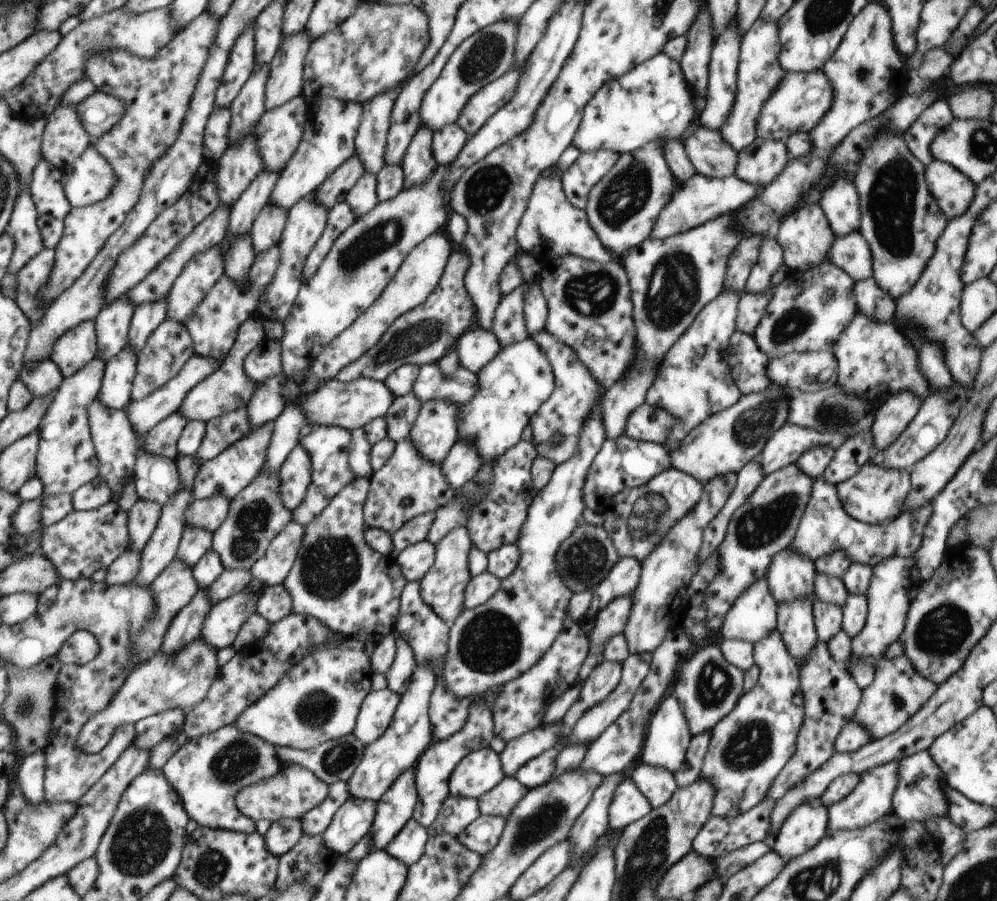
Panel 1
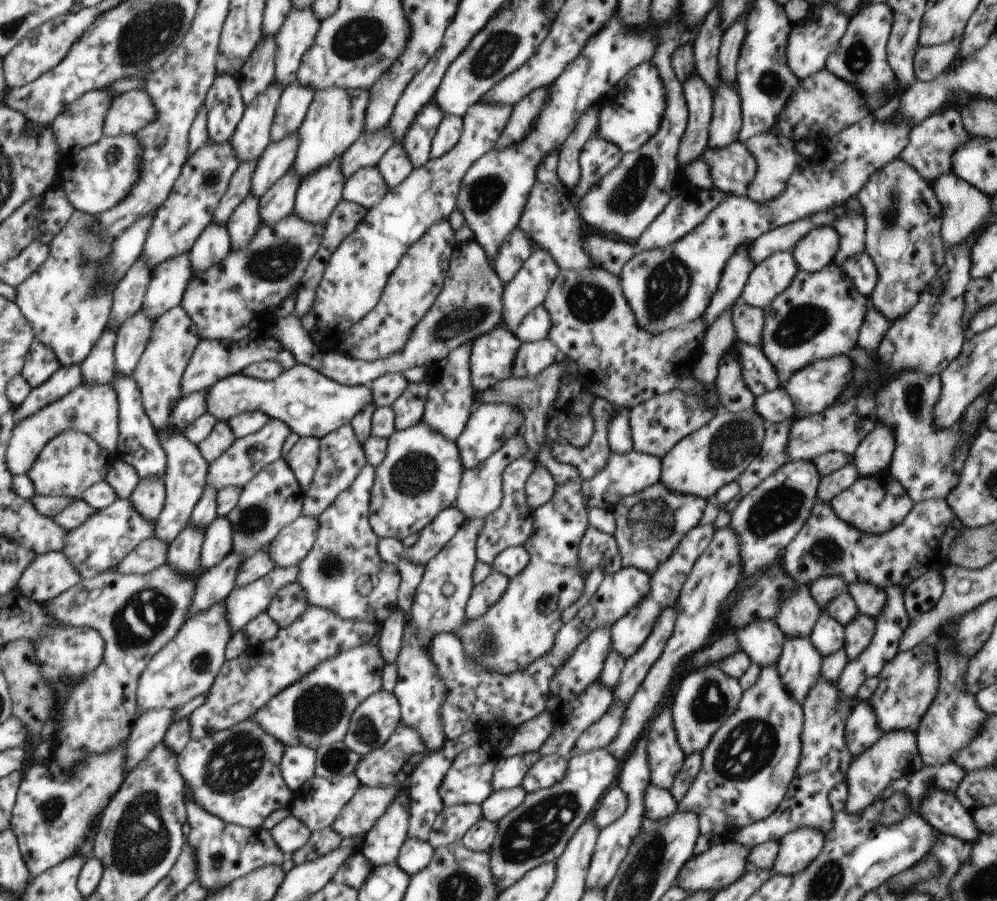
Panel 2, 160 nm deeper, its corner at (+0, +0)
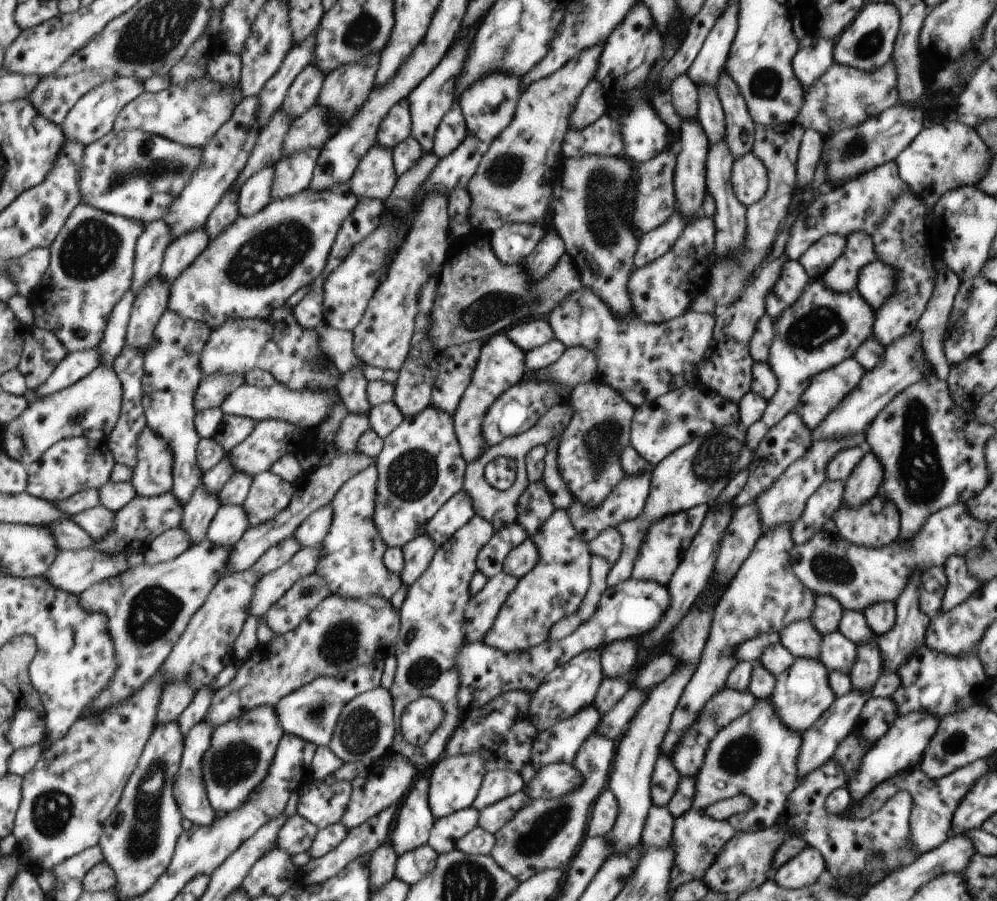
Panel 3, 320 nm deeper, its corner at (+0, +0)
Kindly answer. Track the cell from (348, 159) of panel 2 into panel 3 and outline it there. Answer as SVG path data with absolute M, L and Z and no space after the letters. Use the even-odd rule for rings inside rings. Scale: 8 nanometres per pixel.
M407 98L400 100L392 106L376 132L376 146L394 148L402 140L411 136L411 118L409 101Z

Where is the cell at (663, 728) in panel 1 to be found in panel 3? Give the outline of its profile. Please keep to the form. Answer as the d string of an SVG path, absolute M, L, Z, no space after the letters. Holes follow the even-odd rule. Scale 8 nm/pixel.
M660 752L651 780L652 804L654 806L667 806L681 780L680 772L674 766L673 756L666 756Z

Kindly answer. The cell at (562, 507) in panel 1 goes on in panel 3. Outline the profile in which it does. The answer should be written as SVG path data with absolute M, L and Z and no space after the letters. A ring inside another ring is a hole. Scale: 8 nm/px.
M567 509L554 510L552 516L529 537L538 550L538 564L518 580L516 588L500 608L492 628L481 641L504 653L526 652L547 642L550 630L580 607L590 586L592 554L587 543L574 530Z

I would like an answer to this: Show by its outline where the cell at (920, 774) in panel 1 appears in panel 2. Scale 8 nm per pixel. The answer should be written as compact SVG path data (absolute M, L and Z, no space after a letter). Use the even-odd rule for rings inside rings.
M930 786L930 792L922 800L918 814L926 822L934 824L934 830L940 835L950 834L968 843L976 842L980 836L972 815L958 802L955 792L944 792Z

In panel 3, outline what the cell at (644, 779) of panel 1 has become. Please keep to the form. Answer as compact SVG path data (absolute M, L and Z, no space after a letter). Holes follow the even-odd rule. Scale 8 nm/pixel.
M650 806L641 843L646 846L666 846L671 844L674 818L667 806Z

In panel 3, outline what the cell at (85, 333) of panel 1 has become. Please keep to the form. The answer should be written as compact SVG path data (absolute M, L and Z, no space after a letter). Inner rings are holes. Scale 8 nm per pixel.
M81 203L76 206L50 246L51 260L48 270L44 272L38 286L30 292L29 306L34 314L32 327L54 333L68 354L99 347L111 313L131 289L135 252L143 233L144 225L138 220L114 216L88 204Z

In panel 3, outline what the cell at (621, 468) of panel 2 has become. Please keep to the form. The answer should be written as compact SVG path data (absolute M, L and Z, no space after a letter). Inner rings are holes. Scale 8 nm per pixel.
M644 472L644 474L636 474L636 476L625 475L616 488L610 492L610 495L596 510L590 510L586 508L580 500L573 500L573 504L569 506L568 516L572 520L572 526L574 530L578 532L578 536L584 540L584 542L592 542L602 530L606 528L614 528L618 524L622 524L624 520L633 520L637 518L644 509L646 500L648 500L648 494L650 494L650 486L652 486L652 473Z

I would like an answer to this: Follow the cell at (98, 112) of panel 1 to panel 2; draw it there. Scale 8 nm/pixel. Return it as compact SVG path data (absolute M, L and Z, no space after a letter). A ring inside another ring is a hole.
M142 89L130 90L113 96L102 134L110 137L134 135L154 120L156 107L151 96Z

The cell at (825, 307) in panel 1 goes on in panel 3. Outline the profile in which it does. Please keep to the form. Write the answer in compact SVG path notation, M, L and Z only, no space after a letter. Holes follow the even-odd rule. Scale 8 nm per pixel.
M822 278L820 282L810 284L804 296L798 298L794 306L788 306L780 317L773 321L774 338L769 347L767 362L776 376L778 390L768 401L764 416L746 431L748 448L752 448L752 453L764 440L770 428L774 428L784 416L795 411L800 403L800 396L808 388L812 376L840 364L842 360L852 358L858 346L872 336L874 312L856 290L848 294L836 294L824 286Z

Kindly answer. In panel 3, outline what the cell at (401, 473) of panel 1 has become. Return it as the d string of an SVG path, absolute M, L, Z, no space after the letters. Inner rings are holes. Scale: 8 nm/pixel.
M428 406L425 410L405 420L386 436L382 452L375 460L375 468L378 474L376 482L376 506L374 506L374 524L380 538L387 547L404 547L416 536L427 534L428 522L436 515L436 512L452 498L462 491L464 474L467 463L462 458L462 450L456 439L453 416L436 410L434 406Z

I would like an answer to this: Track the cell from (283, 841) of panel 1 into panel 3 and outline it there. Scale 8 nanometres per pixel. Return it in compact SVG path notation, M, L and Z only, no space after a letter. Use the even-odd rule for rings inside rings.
M296 814L288 818L280 832L277 832L276 847L284 850L288 856L308 853L318 830L312 822Z

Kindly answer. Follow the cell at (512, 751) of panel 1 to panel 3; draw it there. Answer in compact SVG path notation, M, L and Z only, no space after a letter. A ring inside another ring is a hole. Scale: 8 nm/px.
M506 768L488 771L472 807L482 811L486 806L490 806L506 796L521 792L524 784L521 772L512 772Z

